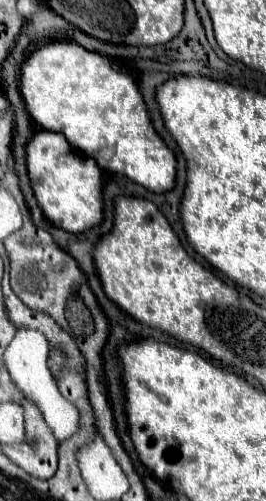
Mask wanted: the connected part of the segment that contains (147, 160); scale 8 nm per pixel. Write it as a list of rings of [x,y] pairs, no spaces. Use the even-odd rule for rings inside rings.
[[[66,41],[48,43],[36,49],[20,65],[20,95],[24,99],[28,115],[32,115],[32,121],[36,125],[54,133],[62,133],[74,151],[80,151],[80,155],[92,157],[102,169],[126,175],[134,183],[154,193],[166,193],[174,187],[174,179],[176,179],[174,153],[154,133],[140,89],[136,85],[136,79],[124,69],[114,71],[112,63],[106,57],[86,51],[76,43],[66,43]],[[108,147],[114,147],[114,159],[110,161],[100,157],[102,151]]]

